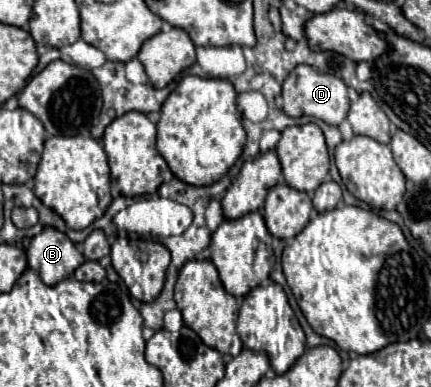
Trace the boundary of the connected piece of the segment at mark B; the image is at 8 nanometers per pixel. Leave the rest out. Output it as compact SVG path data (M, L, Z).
M44 226L44 230L32 238L26 256L28 266L36 270L48 286L68 278L84 262L74 242L52 226Z

